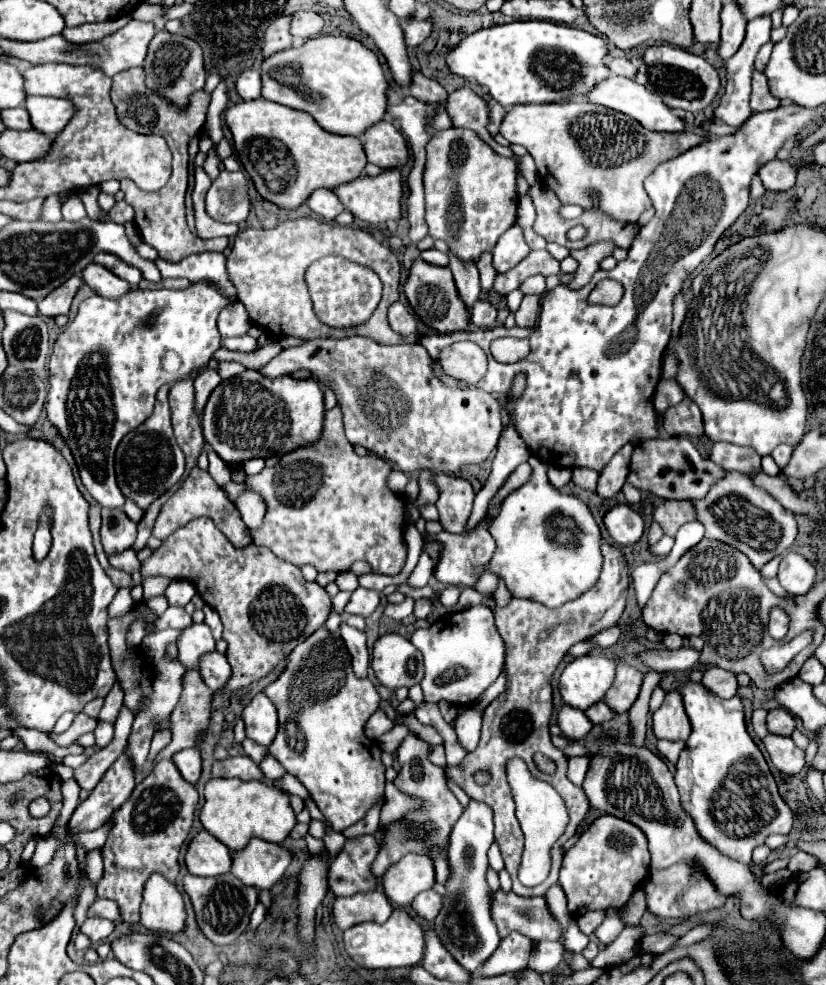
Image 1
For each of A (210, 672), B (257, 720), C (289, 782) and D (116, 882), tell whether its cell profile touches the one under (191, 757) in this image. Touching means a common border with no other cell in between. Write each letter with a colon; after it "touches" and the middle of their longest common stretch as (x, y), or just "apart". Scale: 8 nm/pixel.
A: apart
B: apart
C: apart
D: touches (180, 773)

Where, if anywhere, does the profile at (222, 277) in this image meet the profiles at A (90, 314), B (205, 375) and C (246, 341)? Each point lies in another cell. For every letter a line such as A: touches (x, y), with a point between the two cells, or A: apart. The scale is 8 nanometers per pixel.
A: touches (215, 289)
B: apart
C: apart

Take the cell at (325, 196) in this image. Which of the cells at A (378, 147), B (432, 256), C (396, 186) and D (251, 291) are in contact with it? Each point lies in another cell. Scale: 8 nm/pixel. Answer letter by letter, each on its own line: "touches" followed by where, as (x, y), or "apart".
A: apart
B: apart
C: touches (339, 199)
D: touches (323, 219)

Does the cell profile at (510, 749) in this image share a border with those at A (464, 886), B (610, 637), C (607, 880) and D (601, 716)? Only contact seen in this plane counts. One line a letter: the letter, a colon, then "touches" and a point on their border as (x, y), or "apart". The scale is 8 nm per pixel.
A: touches (492, 814)
B: touches (602, 631)
C: touches (560, 866)
D: apart

